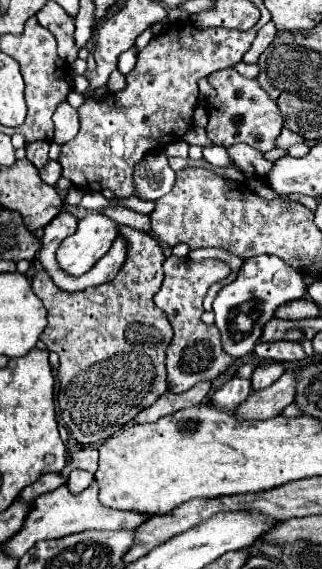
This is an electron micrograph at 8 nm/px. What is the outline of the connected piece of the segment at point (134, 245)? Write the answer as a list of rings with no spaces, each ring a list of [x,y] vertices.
[[[119,227],[119,235],[129,241],[129,253],[123,269],[109,283],[91,287],[79,293],[69,293],[59,289],[51,277],[41,271],[33,277],[31,285],[35,295],[43,301],[49,315],[49,325],[41,335],[41,341],[49,351],[55,351],[61,359],[59,367],[59,393],[57,403],[61,419],[69,427],[71,435],[81,445],[101,445],[115,433],[119,433],[133,417],[155,403],[167,391],[167,371],[165,371],[165,351],[171,343],[173,329],[167,315],[153,303],[155,293],[163,283],[163,249],[159,241],[143,231],[131,227]]]

